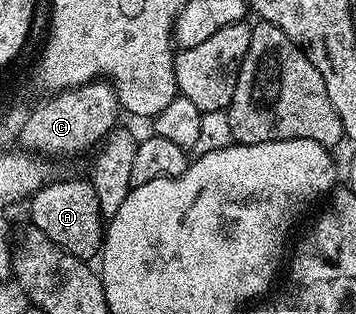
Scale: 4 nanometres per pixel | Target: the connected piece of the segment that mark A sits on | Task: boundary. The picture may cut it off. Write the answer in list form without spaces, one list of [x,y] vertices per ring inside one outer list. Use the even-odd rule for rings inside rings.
[[[90,178],[63,179],[42,187],[29,200],[31,206],[30,226],[36,227],[51,243],[56,243],[65,253],[84,261],[91,261],[100,254],[105,234],[105,216],[98,207],[97,194]]]

